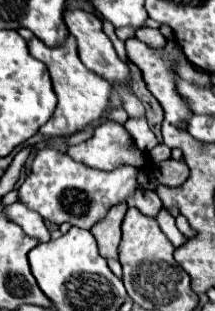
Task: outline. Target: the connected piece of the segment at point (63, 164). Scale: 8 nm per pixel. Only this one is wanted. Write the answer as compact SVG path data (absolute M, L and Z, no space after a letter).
M42 149L34 157L32 173L18 187L18 201L56 225L68 221L70 225L92 229L96 221L106 217L110 207L124 203L138 191L138 173L146 167L148 165L118 165L112 171L102 171L84 163L76 163L74 159L70 159L64 153L58 153L56 149Z

